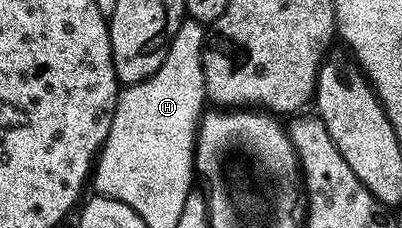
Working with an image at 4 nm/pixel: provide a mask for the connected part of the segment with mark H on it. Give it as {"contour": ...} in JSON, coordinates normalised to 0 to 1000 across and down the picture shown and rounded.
{"contour":[[[458,88],[450,123],[440,123],[440,158],[425,180],[420,228],[410,246],[410,281],[373,342],[338,377],[313,382],[299,408],[294,452],[274,522],[276,575],[266,601],[266,645],[249,671],[241,724],[231,746],[231,816],[261,868],[301,877],[301,895],[321,895],[321,912],[348,930],[363,925],[363,904],[386,921],[405,921],[415,904],[415,868],[405,851],[366,851],[366,728],[386,711],[396,746],[415,746],[428,728],[445,746],[468,724],[465,658],[483,662],[500,605],[500,539],[510,513],[505,478],[520,465],[515,425],[515,355],[505,311],[505,232],[515,224],[520,162],[517,118]]]}

